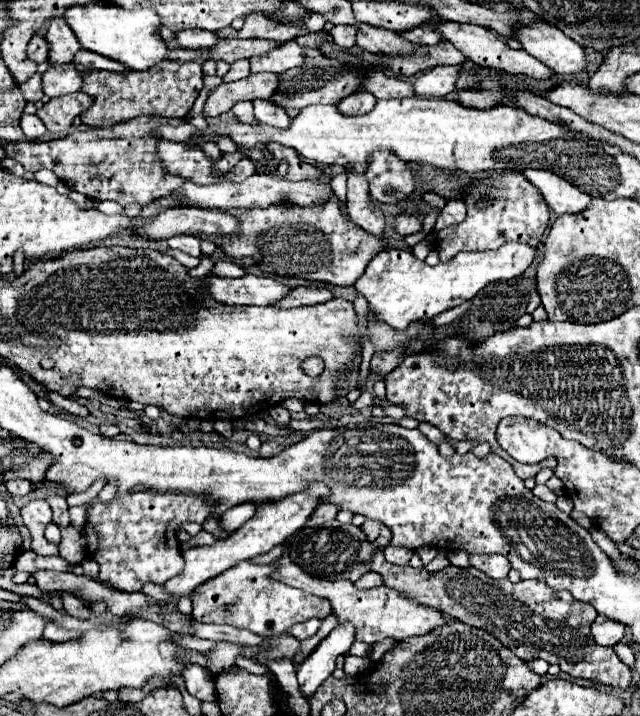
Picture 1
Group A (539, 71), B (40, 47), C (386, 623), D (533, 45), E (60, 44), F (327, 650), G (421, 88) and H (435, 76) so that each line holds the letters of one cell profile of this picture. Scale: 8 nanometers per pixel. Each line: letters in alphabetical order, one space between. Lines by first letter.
A
B
C
D
E
F
G H

